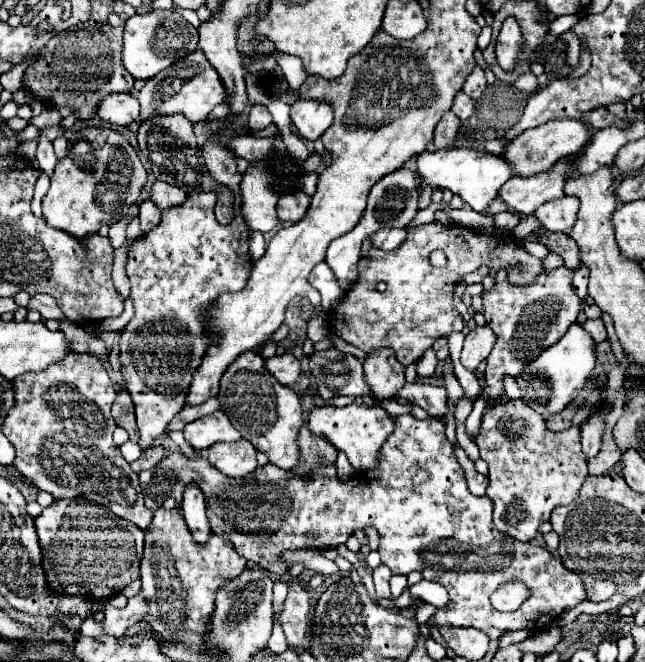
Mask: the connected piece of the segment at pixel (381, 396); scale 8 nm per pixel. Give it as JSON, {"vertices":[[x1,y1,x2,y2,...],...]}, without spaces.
{"vertices":[[392,349,372,351,364,361,364,379,378,401,396,399,404,381,404,367,392,355]]}

